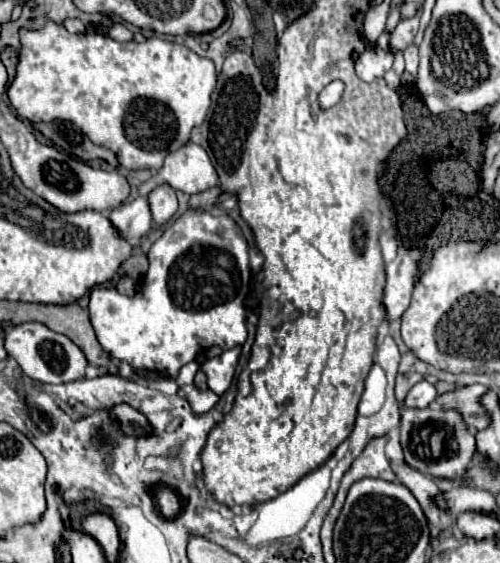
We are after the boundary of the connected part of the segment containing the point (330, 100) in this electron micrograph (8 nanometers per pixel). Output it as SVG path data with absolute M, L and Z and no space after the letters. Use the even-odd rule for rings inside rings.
M340 80L330 82L330 84L320 92L320 106L324 106L324 108L334 106L334 104L340 100L342 90L344 90L344 84L342 84Z

